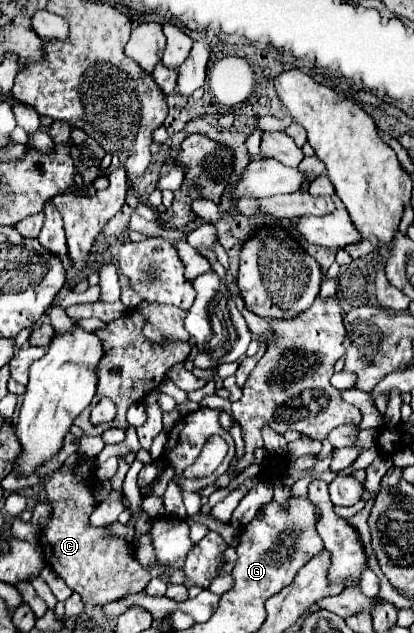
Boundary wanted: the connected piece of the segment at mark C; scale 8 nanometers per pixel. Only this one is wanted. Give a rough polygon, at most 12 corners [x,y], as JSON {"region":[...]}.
{"region":[[73,471],[45,479],[43,555],[85,605],[141,593],[125,539],[89,525],[97,507]]}

